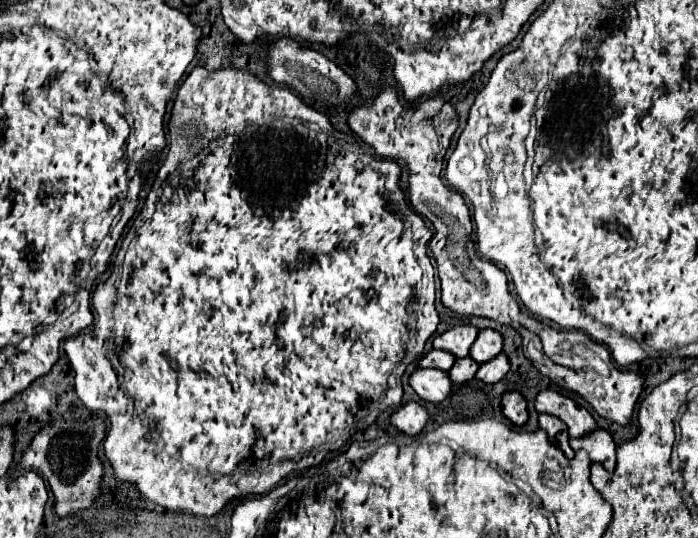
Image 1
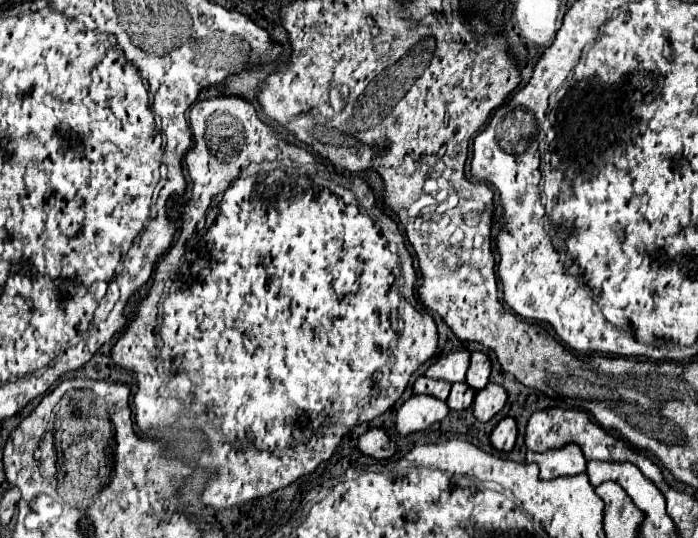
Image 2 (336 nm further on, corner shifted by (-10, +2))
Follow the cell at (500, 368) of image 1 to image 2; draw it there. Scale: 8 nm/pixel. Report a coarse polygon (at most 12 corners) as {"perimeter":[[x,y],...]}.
{"perimeter":[[488,384],[474,398],[474,418],[488,422],[504,404],[506,390]]}

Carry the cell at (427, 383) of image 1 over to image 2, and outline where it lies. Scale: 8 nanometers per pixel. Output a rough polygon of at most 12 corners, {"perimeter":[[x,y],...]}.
{"perimeter":[[410,396],[396,412],[394,434],[426,430],[450,410],[438,398]]}

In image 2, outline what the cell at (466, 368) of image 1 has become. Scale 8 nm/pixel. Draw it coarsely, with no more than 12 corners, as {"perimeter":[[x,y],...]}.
{"perimeter":[[452,386],[446,404],[450,410],[472,406],[474,390]]}

